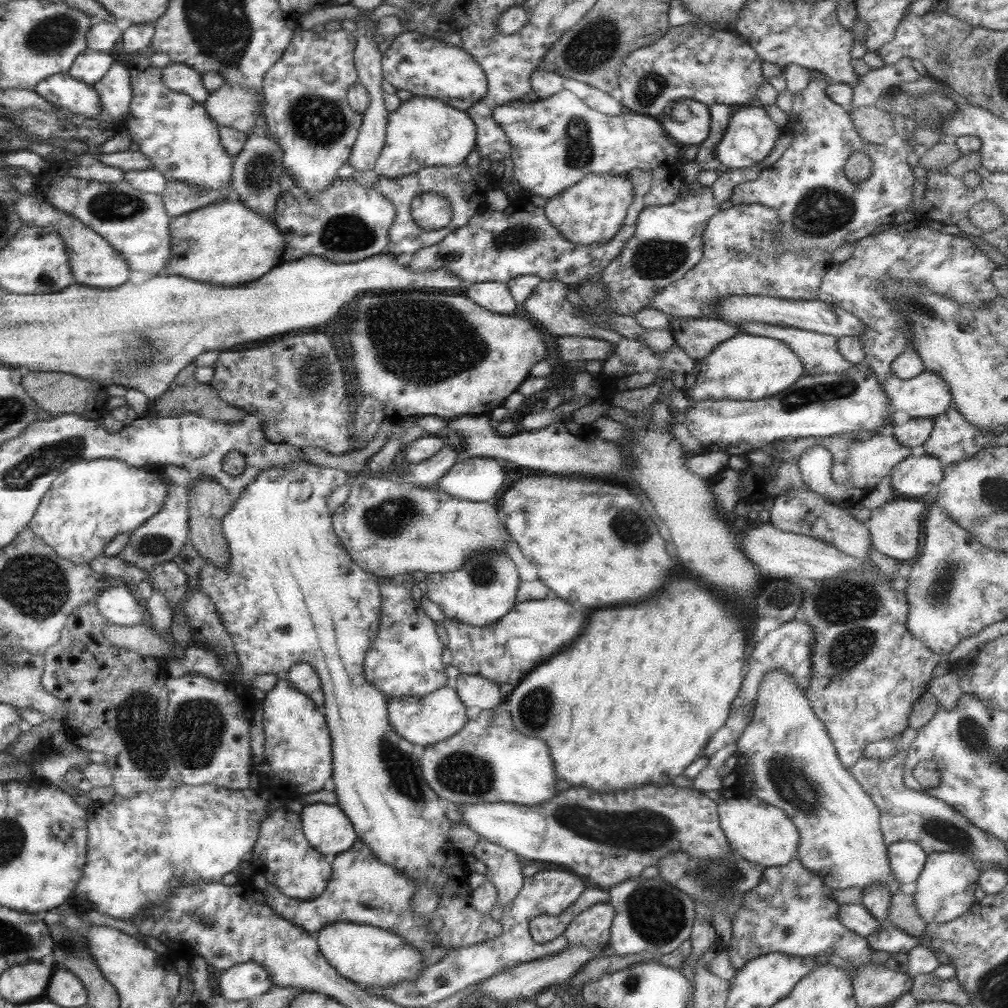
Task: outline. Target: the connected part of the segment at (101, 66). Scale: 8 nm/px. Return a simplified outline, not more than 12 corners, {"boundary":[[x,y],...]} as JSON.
{"boundary":[[88,47],[69,73],[93,85],[115,63],[108,53]]}

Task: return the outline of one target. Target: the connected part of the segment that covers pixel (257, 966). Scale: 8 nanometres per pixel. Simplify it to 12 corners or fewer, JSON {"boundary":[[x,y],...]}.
{"boundary":[[262,963],[225,970],[216,988],[226,1000],[266,994],[272,979]]}

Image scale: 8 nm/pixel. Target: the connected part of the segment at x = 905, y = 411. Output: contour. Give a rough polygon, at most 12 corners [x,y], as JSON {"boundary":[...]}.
{"boundary":[[926,370],[908,380],[890,374],[882,388],[891,426],[936,418],[953,399]]}

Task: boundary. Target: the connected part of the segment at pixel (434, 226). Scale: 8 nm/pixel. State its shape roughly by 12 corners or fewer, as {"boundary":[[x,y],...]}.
{"boundary":[[422,192],[411,216],[422,230],[449,224],[452,205],[444,196]]}

